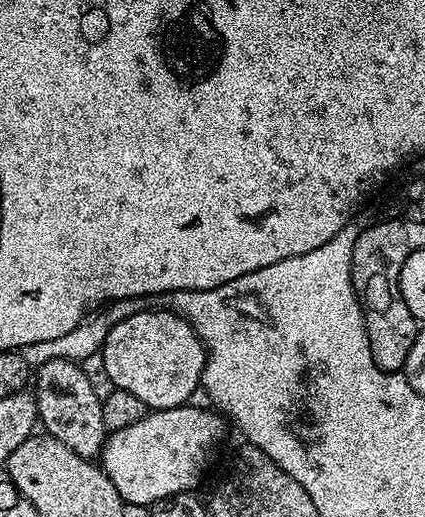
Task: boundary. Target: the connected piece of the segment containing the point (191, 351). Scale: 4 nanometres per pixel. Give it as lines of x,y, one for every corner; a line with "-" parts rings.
149,308
134,316
126,316
126,320
110,328
102,353
106,360
106,372
110,375
113,387
138,396
138,400
142,400
142,404
146,404
149,411
173,410
183,406
191,399
188,397
195,390
201,389
206,357
204,341
196,335
192,325
173,310

